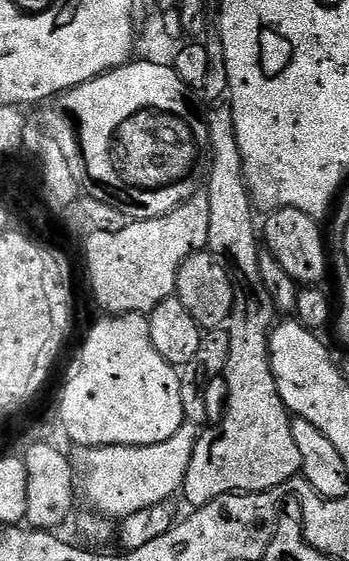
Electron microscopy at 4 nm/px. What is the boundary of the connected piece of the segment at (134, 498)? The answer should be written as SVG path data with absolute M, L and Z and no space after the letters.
M188 424L181 426L171 440L163 440L163 444L150 446L94 446L80 451L81 466L85 469L85 479L80 479L79 490L85 493L92 509L98 515L110 520L120 520L131 516L131 512L139 512L143 508L151 508L160 502L172 499L172 494L182 489L187 476L187 468L191 464L193 449L199 437L198 427Z

